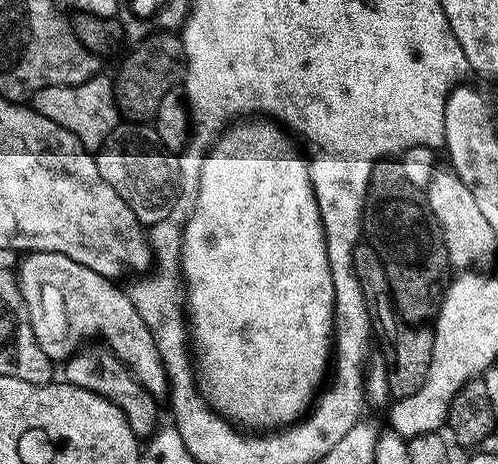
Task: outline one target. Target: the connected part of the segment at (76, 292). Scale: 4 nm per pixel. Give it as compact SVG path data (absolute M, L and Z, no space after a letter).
M34 252L23 256L17 266L16 276L18 278L18 290L20 290L22 297L21 302L26 306L34 338L47 360L58 361L58 363L65 362L79 350L82 336L100 337L99 340L105 347L125 364L144 393L150 393L158 401L167 398L169 377L166 376L162 357L158 355L158 349L154 345L150 331L134 309L134 305L130 303L127 292L116 286L119 284L116 284L111 278L92 271L90 267L78 263L70 256L61 255L59 252Z

